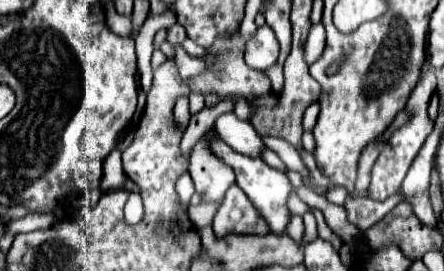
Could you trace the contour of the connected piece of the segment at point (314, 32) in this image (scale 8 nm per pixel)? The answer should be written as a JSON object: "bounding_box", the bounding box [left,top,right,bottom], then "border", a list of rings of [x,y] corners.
{"bounding_box":[305,23,325,63],"border":[[[315,23],[311,27],[311,33],[307,37],[307,43],[305,43],[305,59],[307,63],[313,63],[321,51],[325,47],[325,31],[323,31],[323,23]]]}

